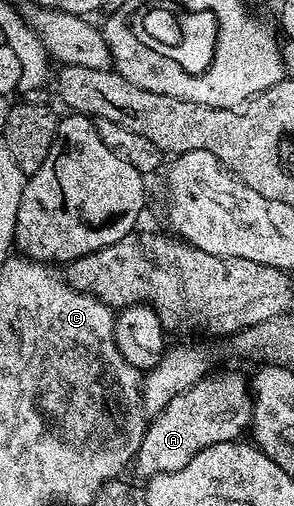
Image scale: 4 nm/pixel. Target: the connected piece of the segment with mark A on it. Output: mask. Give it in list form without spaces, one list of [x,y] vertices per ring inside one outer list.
[[[221,373],[217,377],[208,375],[198,381],[189,391],[169,399],[169,403],[148,424],[141,439],[139,454],[135,456],[133,470],[142,479],[150,479],[162,473],[172,473],[197,451],[213,447],[213,443],[238,441],[248,432],[251,423],[253,389],[239,373]]]

